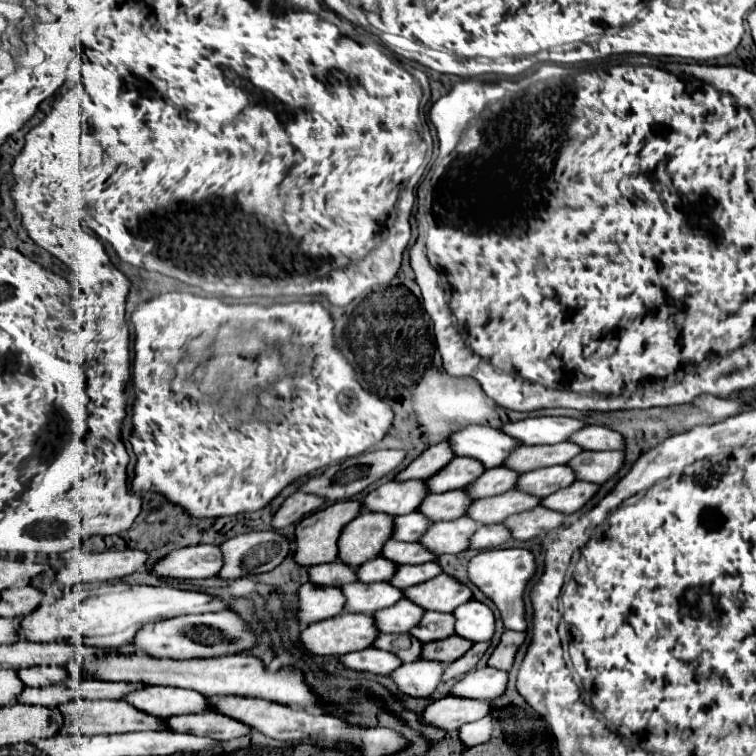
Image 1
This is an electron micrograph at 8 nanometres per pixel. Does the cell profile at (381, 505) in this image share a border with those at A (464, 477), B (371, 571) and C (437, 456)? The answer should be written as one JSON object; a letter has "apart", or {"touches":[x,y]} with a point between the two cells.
{"A":{"touches":[428,485]},"B":"apart","C":{"touches":[409,478]}}

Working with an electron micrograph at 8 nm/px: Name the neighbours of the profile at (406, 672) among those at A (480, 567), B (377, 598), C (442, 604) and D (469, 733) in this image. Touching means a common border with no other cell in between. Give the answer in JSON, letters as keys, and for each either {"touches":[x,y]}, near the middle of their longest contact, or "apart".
{"A":"apart","B":"apart","C":"apart","D":"apart"}

